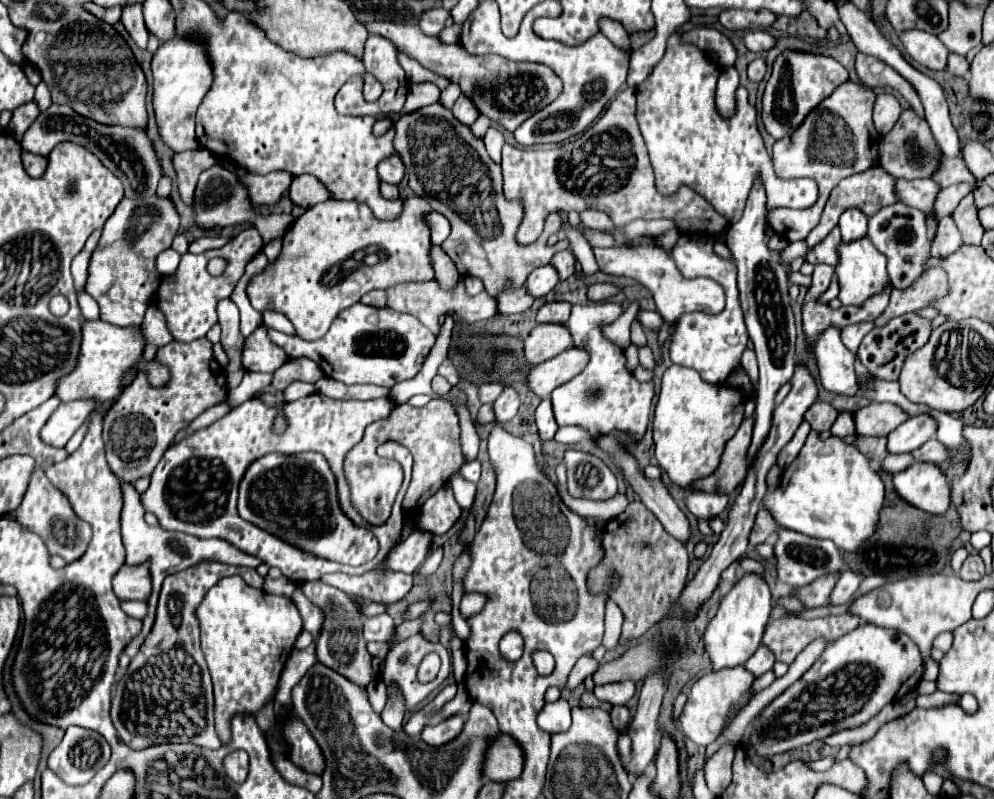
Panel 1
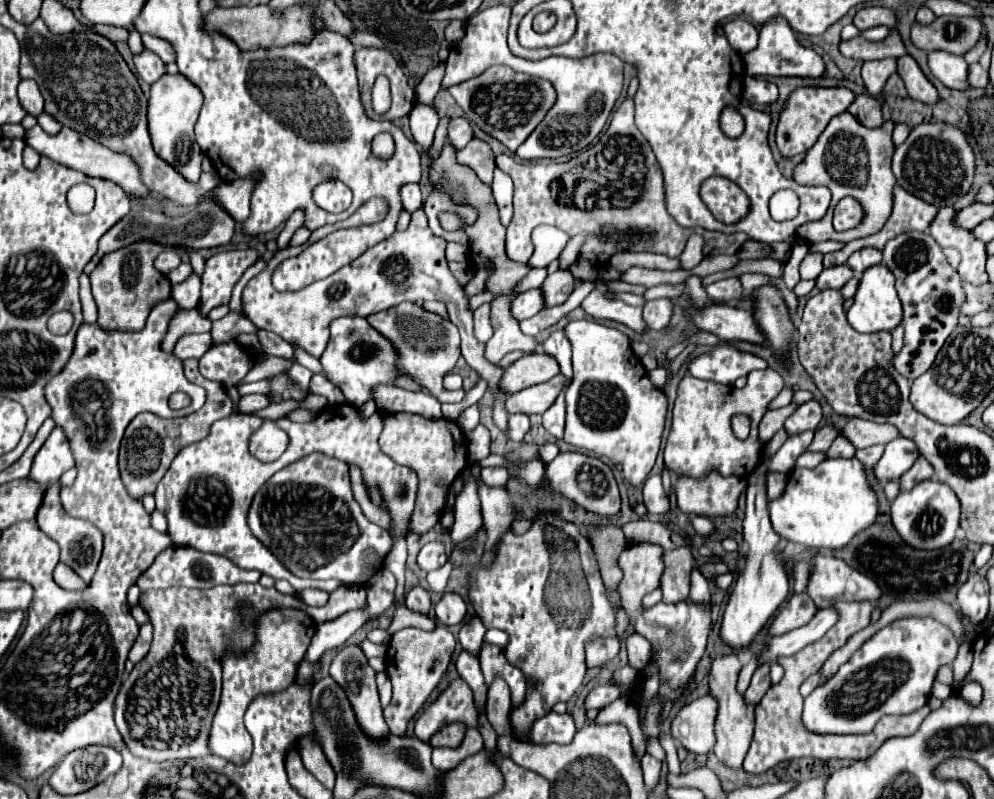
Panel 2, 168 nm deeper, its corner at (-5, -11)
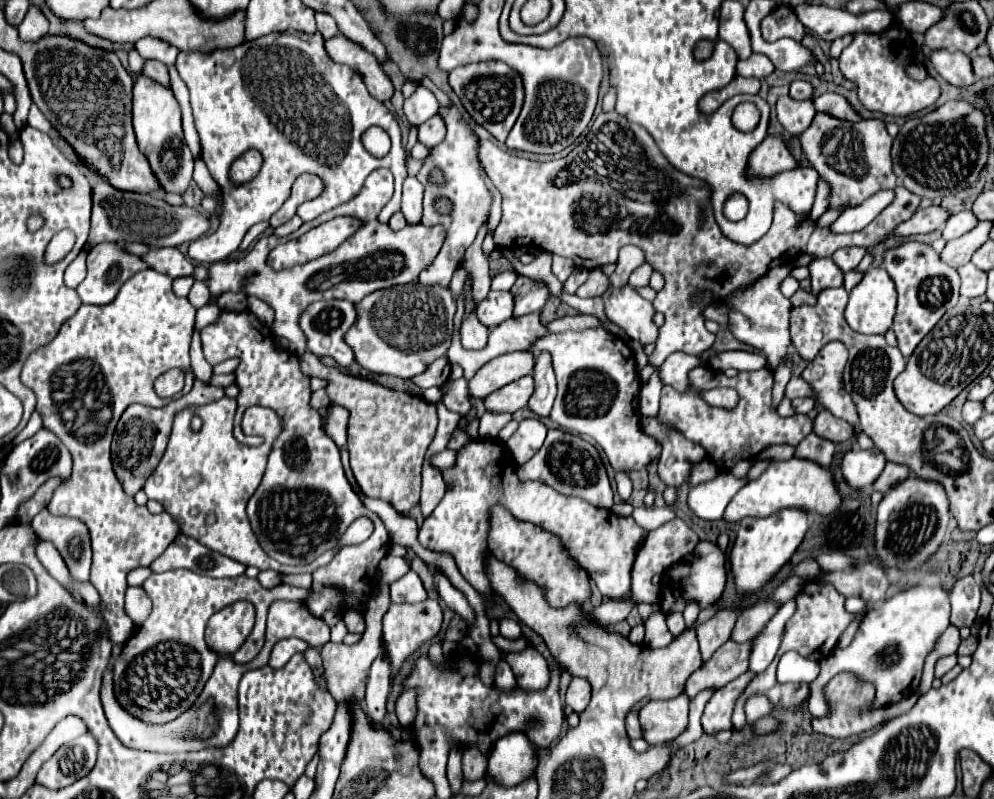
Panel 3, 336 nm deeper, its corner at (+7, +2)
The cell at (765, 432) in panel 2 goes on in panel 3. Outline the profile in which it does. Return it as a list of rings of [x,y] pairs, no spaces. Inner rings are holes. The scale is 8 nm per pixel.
[[[792,376],[788,386],[786,386],[786,392],[784,392],[784,398],[798,398],[798,396],[814,396],[810,386],[800,378],[800,376]]]

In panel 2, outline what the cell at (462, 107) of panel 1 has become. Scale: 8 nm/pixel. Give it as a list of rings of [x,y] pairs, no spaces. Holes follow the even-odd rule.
[[[462,117],[450,119],[446,139],[448,139],[448,143],[450,143],[456,151],[464,149],[466,143],[468,143],[472,137],[474,137],[474,133],[472,133],[472,127],[470,127],[470,123],[468,123],[466,119],[462,119]]]

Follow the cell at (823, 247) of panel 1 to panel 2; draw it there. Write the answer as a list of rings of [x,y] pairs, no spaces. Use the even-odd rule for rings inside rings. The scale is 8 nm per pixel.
[[[842,265],[842,267],[830,267],[830,269],[824,269],[818,279],[816,279],[816,287],[820,291],[824,289],[842,289],[844,283],[852,277],[852,269],[848,265]]]

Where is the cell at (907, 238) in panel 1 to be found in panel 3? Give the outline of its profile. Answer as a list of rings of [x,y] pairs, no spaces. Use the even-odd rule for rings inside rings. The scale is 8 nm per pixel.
[[[906,240],[900,246],[886,250],[884,268],[890,274],[892,282],[896,284],[896,292],[898,292],[898,306],[896,306],[892,330],[896,332],[900,352],[904,354],[904,358],[910,358],[914,348],[920,344],[920,340],[936,326],[936,322],[950,308],[956,306],[960,276],[952,266],[948,266],[940,258],[940,254],[930,244],[914,242],[914,240]]]

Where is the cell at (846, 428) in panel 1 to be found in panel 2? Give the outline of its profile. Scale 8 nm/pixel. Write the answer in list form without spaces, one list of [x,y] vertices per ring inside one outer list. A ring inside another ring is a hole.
[[[838,435],[834,439],[834,443],[830,445],[830,449],[826,451],[826,459],[838,459],[838,457],[848,459],[848,457],[854,457],[854,453],[856,453],[856,449],[852,447],[852,443],[848,439],[844,439],[842,435]]]

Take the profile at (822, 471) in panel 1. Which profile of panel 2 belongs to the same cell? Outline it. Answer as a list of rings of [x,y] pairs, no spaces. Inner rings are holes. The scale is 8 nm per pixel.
[[[852,457],[852,459],[824,459],[814,469],[794,469],[788,475],[788,483],[786,483],[782,495],[768,503],[768,511],[770,511],[772,527],[782,539],[794,541],[794,543],[800,543],[806,547],[814,547],[814,549],[840,549],[858,531],[870,527],[876,521],[878,501],[866,481],[862,463],[856,457]]]

